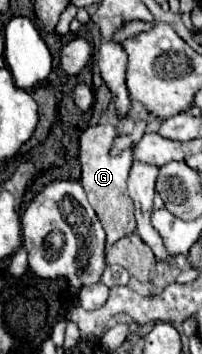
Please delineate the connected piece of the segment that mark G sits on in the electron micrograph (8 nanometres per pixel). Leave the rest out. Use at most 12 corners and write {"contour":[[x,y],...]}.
{"contour":[[111,125],[83,131],[81,185],[107,247],[135,231],[131,149],[109,155]]}

